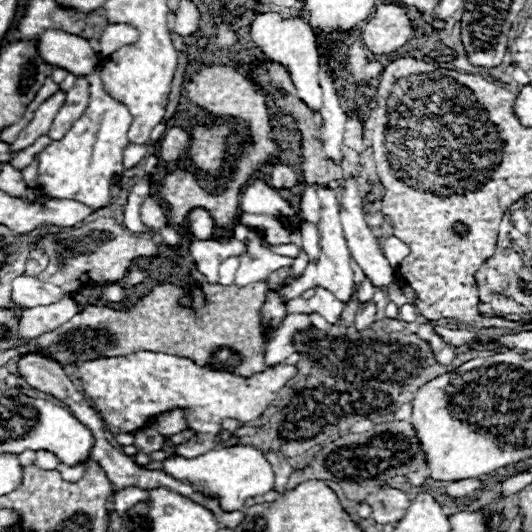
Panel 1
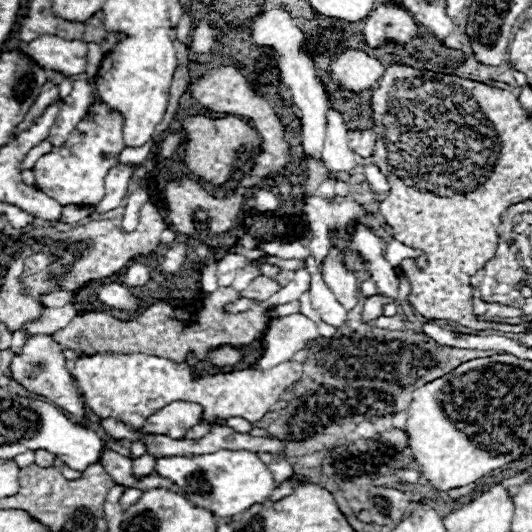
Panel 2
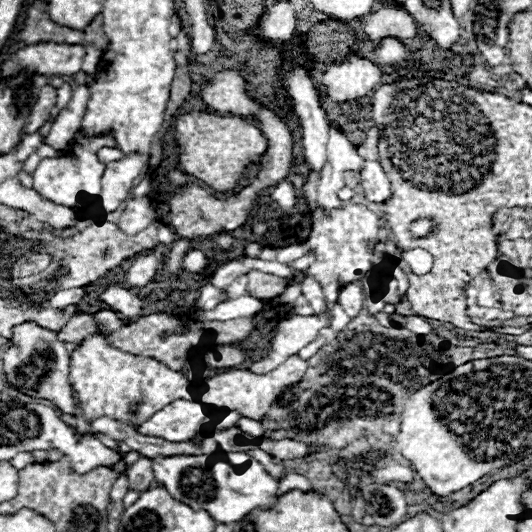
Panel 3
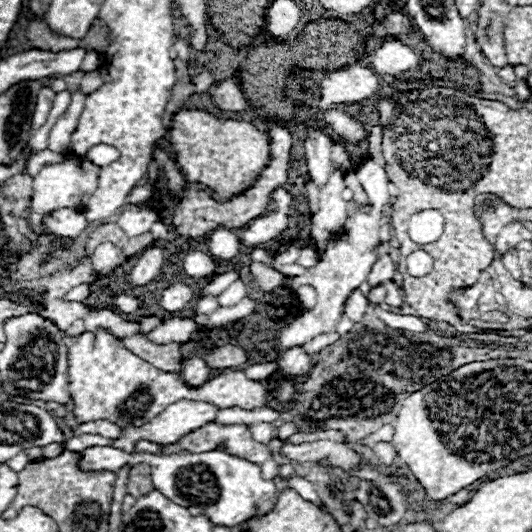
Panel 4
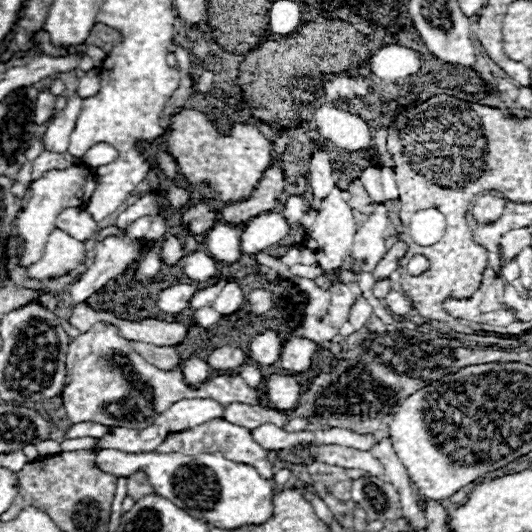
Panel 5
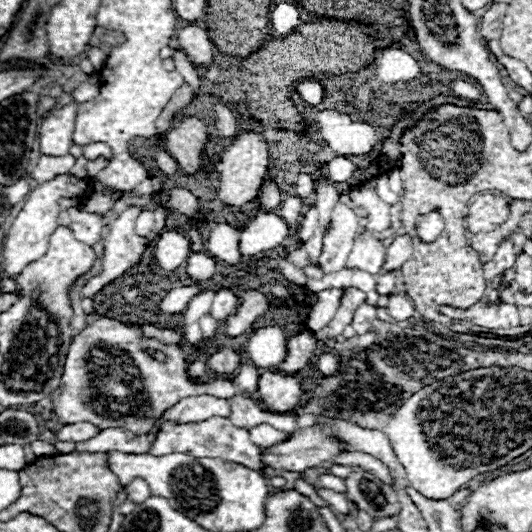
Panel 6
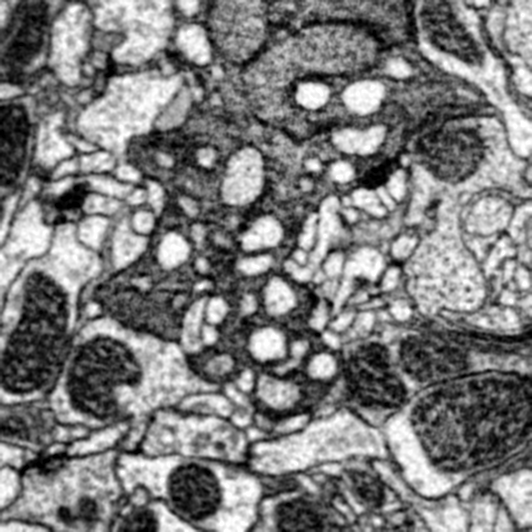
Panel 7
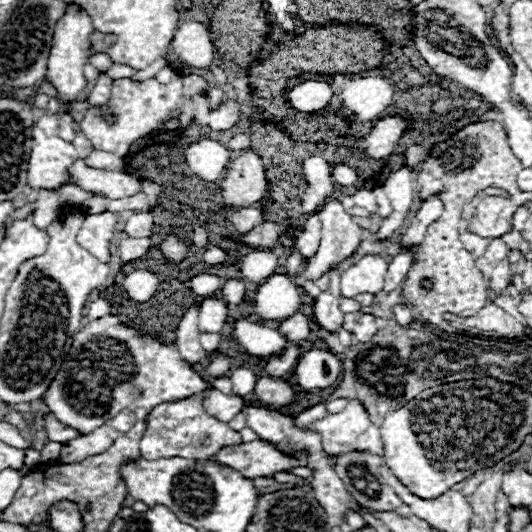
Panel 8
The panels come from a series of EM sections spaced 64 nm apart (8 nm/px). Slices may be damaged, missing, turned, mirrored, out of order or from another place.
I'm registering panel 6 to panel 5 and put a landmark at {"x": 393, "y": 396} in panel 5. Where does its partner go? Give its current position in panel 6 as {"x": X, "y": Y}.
{"x": 393, "y": 396}

